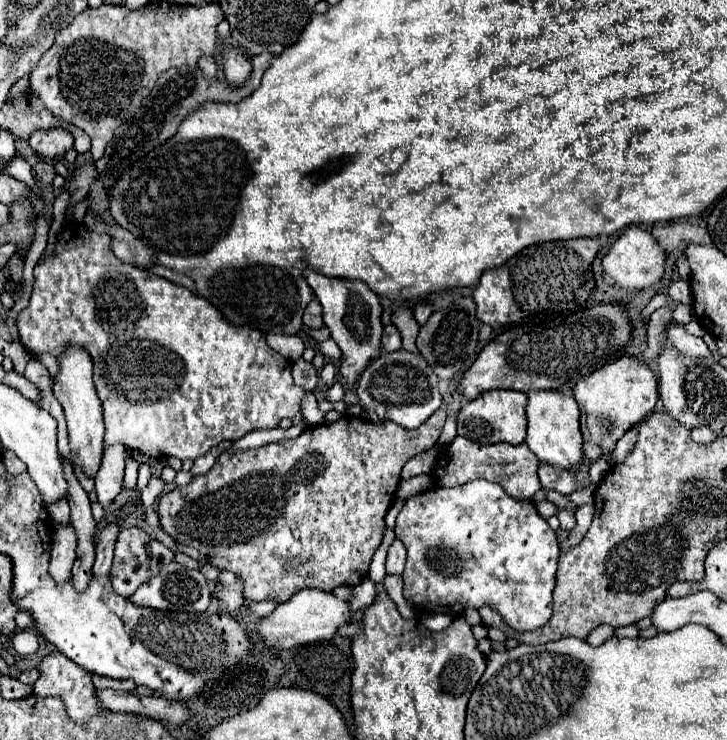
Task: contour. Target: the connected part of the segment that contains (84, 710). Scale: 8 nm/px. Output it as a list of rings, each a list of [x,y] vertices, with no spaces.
[[[54,653],[54,655],[46,657],[42,661],[42,665],[38,667],[38,671],[40,671],[40,679],[34,683],[34,693],[42,695],[42,697],[54,697],[54,695],[62,697],[62,701],[66,703],[66,711],[68,711],[70,719],[84,721],[86,717],[102,711],[102,705],[94,695],[94,685],[92,685],[90,673],[84,671],[82,667],[78,667],[74,661],[70,661],[62,653]]]

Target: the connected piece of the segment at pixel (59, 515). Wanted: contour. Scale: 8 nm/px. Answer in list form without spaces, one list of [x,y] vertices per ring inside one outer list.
[[[64,497],[60,501],[54,501],[48,507],[48,513],[52,515],[52,519],[58,519],[60,523],[68,523],[70,521],[70,507],[68,507],[68,501]]]

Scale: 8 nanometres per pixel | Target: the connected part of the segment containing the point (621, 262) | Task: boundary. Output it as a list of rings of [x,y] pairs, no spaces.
[[[630,225],[616,239],[616,243],[610,247],[606,257],[602,259],[602,269],[604,269],[604,275],[612,283],[620,285],[622,289],[644,289],[644,287],[652,287],[656,283],[660,283],[660,279],[664,275],[664,263],[666,263],[666,251],[652,237],[650,229],[640,227],[640,225]]]

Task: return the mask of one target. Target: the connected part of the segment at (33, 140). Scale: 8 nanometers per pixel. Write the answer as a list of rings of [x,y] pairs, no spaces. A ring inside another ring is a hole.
[[[54,127],[54,129],[36,129],[30,139],[28,145],[42,155],[44,159],[62,159],[62,153],[74,147],[74,137],[72,133],[68,133],[62,127]]]

